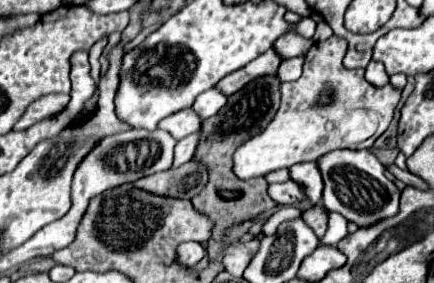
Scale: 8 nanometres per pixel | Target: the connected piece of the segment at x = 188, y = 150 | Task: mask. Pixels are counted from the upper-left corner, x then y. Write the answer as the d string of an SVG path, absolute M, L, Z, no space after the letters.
M195 132L195 134L189 134L187 138L181 138L179 142L177 142L177 146L175 146L175 160L173 160L173 166L181 166L183 162L187 162L187 160L191 160L193 158L193 154L195 154L195 148L197 148L197 144L199 144L199 132Z

